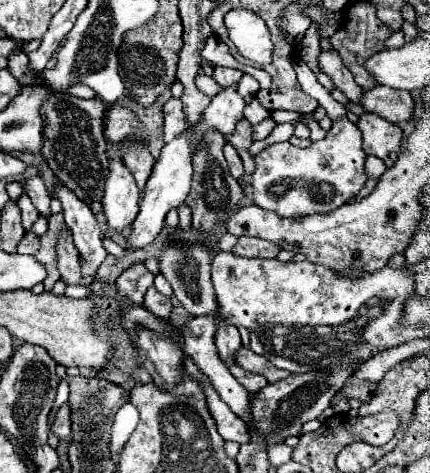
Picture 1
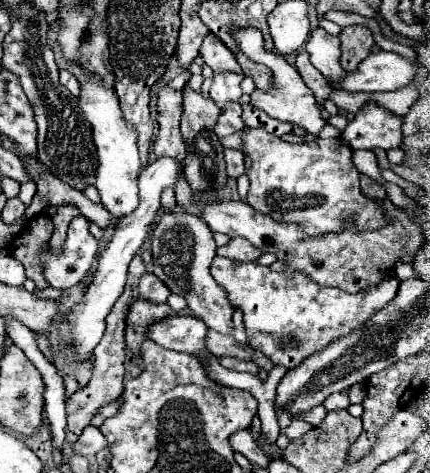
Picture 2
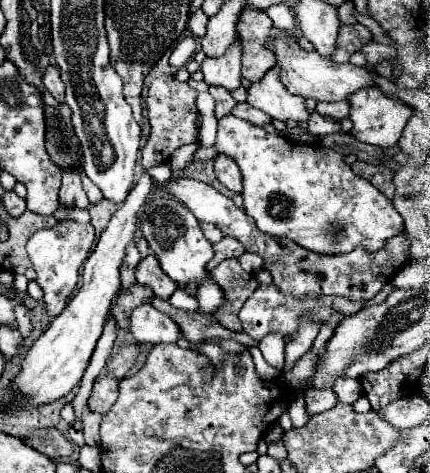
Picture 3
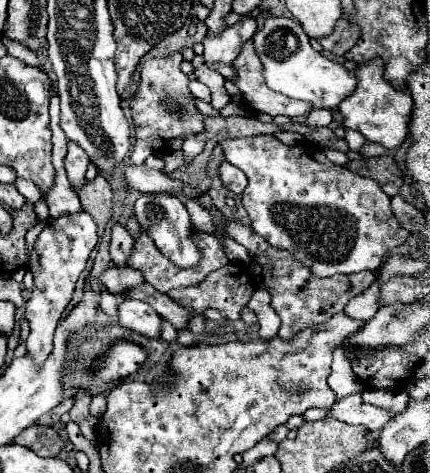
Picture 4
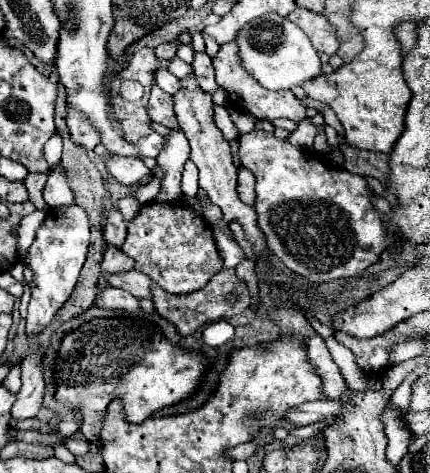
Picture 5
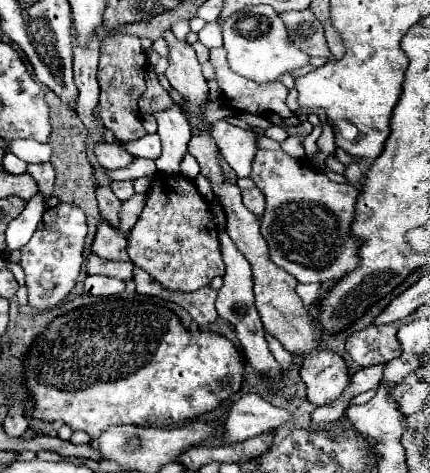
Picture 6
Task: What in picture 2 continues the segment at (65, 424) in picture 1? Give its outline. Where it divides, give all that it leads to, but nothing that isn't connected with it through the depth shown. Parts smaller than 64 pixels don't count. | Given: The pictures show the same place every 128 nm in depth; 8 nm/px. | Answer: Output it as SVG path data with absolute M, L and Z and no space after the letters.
M134 256L128 268L128 280L126 280L126 288L122 292L122 296L116 300L114 308L110 310L108 318L106 318L106 332L104 338L100 340L100 344L96 346L96 362L94 362L94 374L90 378L90 382L80 388L66 404L66 412L68 412L68 430L74 432L76 436L82 434L82 430L90 424L90 420L94 418L94 414L104 406L110 404L114 400L118 400L122 396L122 388L124 388L124 356L126 356L126 340L124 340L124 320L128 314L128 308L132 304L132 300L138 298L138 282L140 276L146 272L146 266L142 262L140 256Z

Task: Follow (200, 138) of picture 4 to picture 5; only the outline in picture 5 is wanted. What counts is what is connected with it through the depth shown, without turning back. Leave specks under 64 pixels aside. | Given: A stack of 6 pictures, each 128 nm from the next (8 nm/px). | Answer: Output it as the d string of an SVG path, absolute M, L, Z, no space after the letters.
M188 160L186 166L184 166L184 174L182 174L182 192L186 196L194 198L198 194L198 188L200 188L198 186L198 172L196 172L192 160Z

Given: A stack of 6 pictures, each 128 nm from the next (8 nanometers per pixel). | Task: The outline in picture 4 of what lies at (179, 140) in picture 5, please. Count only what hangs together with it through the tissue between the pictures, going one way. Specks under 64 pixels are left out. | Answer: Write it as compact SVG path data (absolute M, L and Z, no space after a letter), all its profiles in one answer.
M142 194L136 204L136 218L138 224L152 236L152 240L156 242L156 246L160 248L160 252L164 252L164 256L168 256L174 264L182 266L182 268L190 268L196 266L200 260L200 252L196 248L196 244L192 244L192 222L190 222L190 214L186 210L186 206L182 204L180 198L176 198L176 194Z

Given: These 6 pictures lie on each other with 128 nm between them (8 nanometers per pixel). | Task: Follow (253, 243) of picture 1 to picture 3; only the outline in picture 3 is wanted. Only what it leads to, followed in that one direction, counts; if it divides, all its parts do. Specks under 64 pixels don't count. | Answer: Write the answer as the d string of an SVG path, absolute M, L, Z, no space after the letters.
M222 238L220 242L212 244L214 258L208 262L208 268L214 270L226 258L240 258L244 254L244 246L236 238Z

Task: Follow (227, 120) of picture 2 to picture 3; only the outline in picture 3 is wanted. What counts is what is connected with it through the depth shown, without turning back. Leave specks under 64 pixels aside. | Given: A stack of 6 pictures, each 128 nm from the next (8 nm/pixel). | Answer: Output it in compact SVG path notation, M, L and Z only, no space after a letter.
M210 86L208 92L210 92L210 94L214 96L214 100L216 100L216 118L230 114L230 110L236 106L236 100L232 98L232 94L230 94L228 90L224 90L224 88L216 88L216 86Z

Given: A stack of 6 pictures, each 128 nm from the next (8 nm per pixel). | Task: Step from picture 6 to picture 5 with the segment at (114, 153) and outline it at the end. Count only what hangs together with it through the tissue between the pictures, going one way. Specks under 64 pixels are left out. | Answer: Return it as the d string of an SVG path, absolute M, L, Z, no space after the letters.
M108 156L104 160L108 172L112 172L112 176L126 186L136 186L138 180L142 180L144 176L148 176L148 168L144 166L144 162L140 158L124 158L124 156Z

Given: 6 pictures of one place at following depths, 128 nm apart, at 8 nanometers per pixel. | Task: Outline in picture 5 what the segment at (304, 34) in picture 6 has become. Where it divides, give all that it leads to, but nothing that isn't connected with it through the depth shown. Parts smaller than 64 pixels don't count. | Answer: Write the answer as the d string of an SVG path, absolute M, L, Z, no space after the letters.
M296 8L286 18L298 24L306 32L306 36L310 38L310 42L318 52L332 56L338 50L340 42L336 40L336 32L332 32L332 26L328 24L328 20L324 20L322 14L310 12L306 8Z

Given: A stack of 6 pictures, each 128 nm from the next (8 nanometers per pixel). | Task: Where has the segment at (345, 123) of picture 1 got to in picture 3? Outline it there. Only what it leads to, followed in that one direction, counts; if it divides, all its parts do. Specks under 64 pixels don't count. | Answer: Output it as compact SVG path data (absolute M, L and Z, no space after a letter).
M232 114L222 116L222 118L218 120L218 134L216 134L214 146L216 146L218 154L230 156L230 158L238 164L238 168L242 170L242 184L244 184L242 198L244 198L244 210L246 210L248 216L254 218L256 226L258 226L260 232L264 232L264 234L284 236L284 238L296 242L298 246L302 246L302 248L306 248L306 250L310 250L310 252L316 252L316 254L334 254L334 256L336 256L336 254L352 252L356 246L364 246L366 252L376 252L376 250L382 250L390 238L394 238L394 236L398 236L398 234L404 234L402 216L396 212L393 203L390 202L378 188L374 188L368 180L356 176L356 174L352 172L352 168L350 168L348 164L344 164L344 156L338 154L338 152L334 152L334 150L330 150L330 148L324 148L324 146L320 146L320 144L294 144L292 140L284 138L284 136L278 134L278 132L268 134L268 132L264 132L260 126L254 126L254 124L246 122L246 120L240 120L240 118L232 116Z

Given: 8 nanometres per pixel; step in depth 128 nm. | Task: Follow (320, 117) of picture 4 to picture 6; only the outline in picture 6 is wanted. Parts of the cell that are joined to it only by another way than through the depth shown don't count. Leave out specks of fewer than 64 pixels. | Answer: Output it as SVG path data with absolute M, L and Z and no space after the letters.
M288 136L280 146L284 148L284 152L286 152L288 156L298 158L298 160L304 158L304 146L302 146L302 138L300 138L300 136Z

